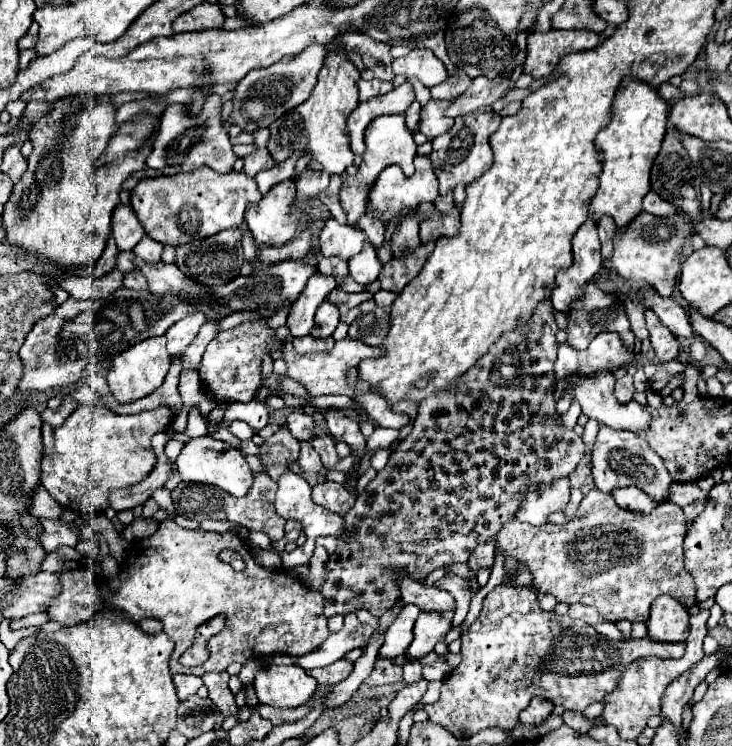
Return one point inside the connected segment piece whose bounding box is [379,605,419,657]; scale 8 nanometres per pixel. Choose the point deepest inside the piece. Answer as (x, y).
(398, 638)

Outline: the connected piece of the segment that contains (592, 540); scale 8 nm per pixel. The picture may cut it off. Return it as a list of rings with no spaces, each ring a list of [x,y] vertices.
[[[599,489],[589,491],[577,515],[567,525],[525,525],[517,519],[503,525],[497,535],[497,557],[503,555],[505,559],[521,561],[529,567],[533,575],[533,587],[537,593],[551,593],[557,597],[559,603],[581,603],[595,607],[603,619],[607,621],[647,621],[649,605],[659,595],[671,595],[681,601],[685,607],[693,607],[695,601],[695,583],[691,575],[683,567],[683,537],[687,533],[687,519],[679,505],[663,501],[651,515],[641,515],[633,511],[621,509],[611,493],[601,493]]]

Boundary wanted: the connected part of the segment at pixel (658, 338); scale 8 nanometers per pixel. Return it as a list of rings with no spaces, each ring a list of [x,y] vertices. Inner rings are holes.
[[[651,309],[645,311],[645,321],[647,321],[647,329],[651,335],[651,345],[653,345],[655,355],[661,361],[673,361],[679,355],[677,339],[671,335],[671,331],[659,321],[659,317]]]

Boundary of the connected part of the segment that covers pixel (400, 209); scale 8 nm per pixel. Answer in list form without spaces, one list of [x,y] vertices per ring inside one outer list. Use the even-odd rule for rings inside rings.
[[[415,157],[415,173],[411,177],[405,177],[403,171],[399,167],[387,167],[381,171],[381,175],[377,177],[371,193],[369,193],[369,205],[367,205],[367,213],[371,213],[373,217],[383,217],[385,221],[389,221],[391,217],[399,215],[399,213],[407,213],[411,211],[415,205],[425,203],[425,201],[435,201],[435,197],[439,195],[437,191],[437,177],[431,169],[431,161],[429,157]]]

